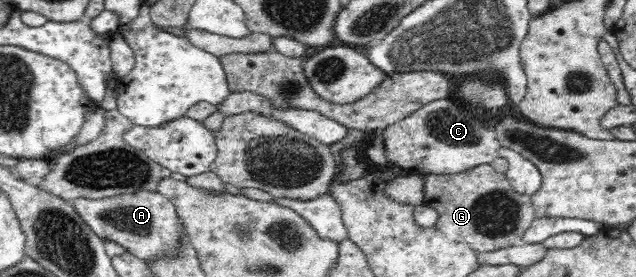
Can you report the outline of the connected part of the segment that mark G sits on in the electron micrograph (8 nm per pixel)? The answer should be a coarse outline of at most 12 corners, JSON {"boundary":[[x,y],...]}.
{"boundary":[[490,164],[428,174],[435,228],[479,253],[519,244],[537,218]]}

